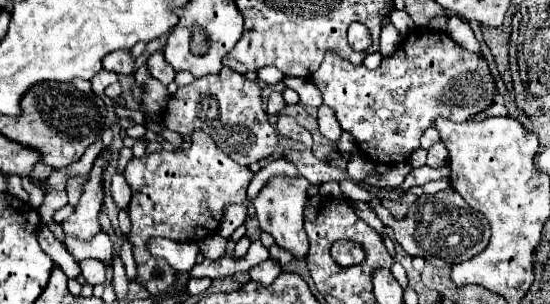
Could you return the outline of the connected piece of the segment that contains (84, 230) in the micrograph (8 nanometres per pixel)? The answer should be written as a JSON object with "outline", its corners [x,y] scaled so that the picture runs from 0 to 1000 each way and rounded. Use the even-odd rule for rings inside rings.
{"outline":[[[180,516],[169,543],[169,563],[162,569],[162,595],[151,615],[151,641],[144,655],[144,674],[136,701],[115,727],[115,760],[133,780],[162,786],[184,760],[180,740],[180,694],[187,688],[187,543],[195,536],[195,516]]]}

